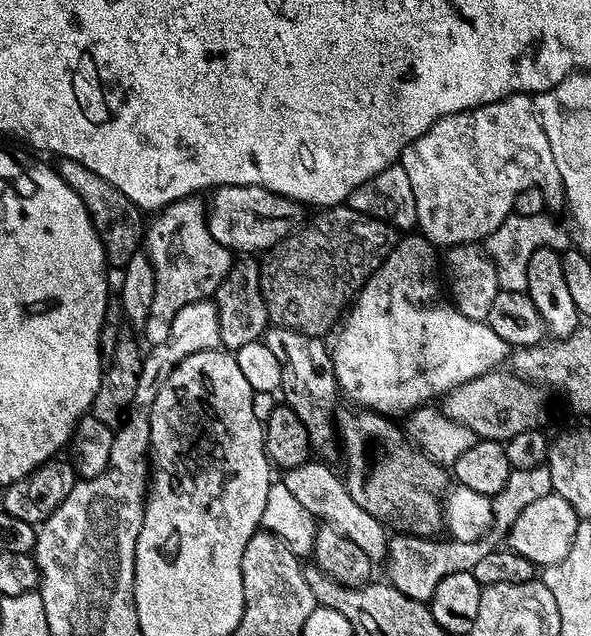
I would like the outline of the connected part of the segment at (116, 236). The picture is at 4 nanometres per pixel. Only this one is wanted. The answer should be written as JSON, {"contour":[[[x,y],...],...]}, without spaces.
{"contour":[[[60,159],[57,164],[57,171],[72,190],[85,202],[87,213],[91,215],[93,226],[103,243],[103,249],[107,251],[107,262],[112,269],[122,270],[126,268],[129,258],[140,255],[141,245],[145,240],[145,216],[136,208],[113,182],[105,182],[93,174],[93,170],[85,170],[81,162]]]}

